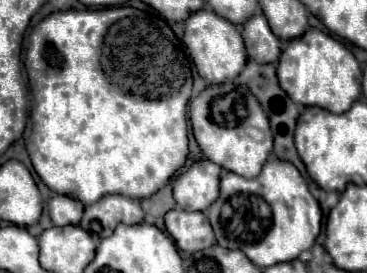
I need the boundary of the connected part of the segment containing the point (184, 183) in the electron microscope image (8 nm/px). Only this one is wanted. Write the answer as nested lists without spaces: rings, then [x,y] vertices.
[[[200,159],[174,181],[174,201],[186,211],[204,211],[218,199],[222,167]]]

